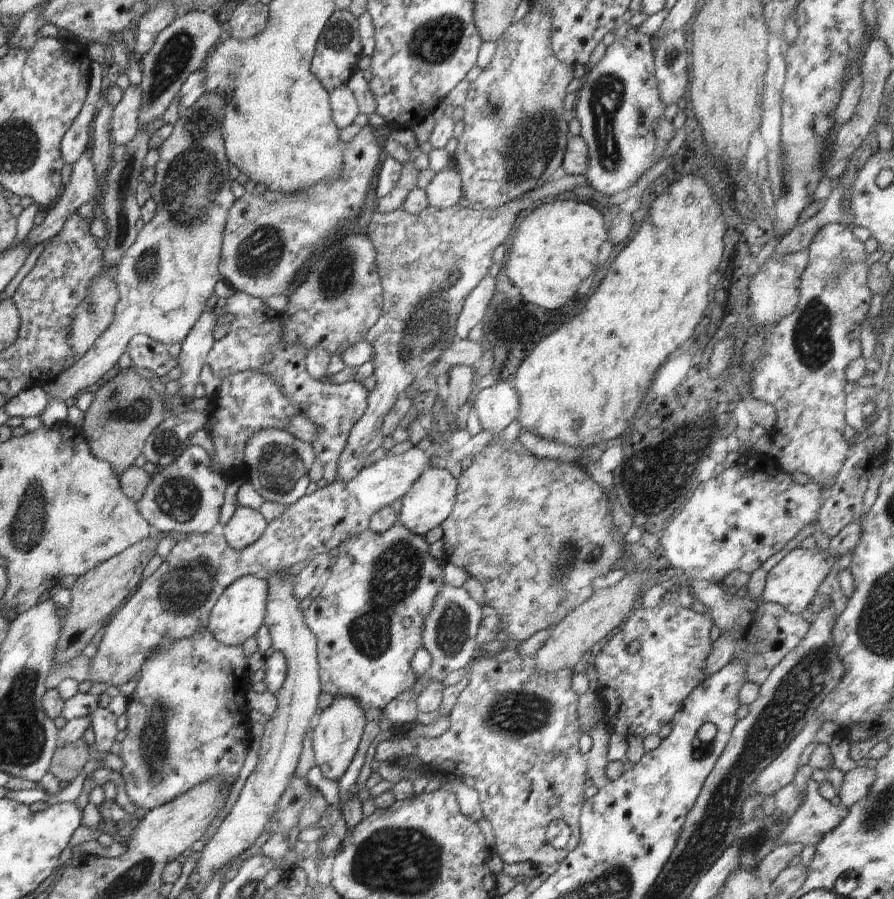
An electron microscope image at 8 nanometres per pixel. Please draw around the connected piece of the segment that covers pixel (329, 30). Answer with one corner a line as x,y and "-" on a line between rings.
336,9
334,14
328,19
322,34
318,39
314,58
312,59
311,71
322,83
322,86
331,91
345,85
348,79
355,73
357,62
362,56
362,47
358,32
358,17
350,11
339,11

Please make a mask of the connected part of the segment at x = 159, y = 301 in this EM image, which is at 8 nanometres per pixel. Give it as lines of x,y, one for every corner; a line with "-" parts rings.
208,91
192,103
192,106
181,109
171,135
159,147
155,182
152,184
152,198
157,204
155,215
137,232
134,244
126,251
117,266
119,301
115,306
115,321
96,339
94,346
79,361
41,388
49,399
58,398
70,404
81,392
99,385
104,378
113,373
117,360
133,336
146,335
168,347
175,342
181,343
208,308
206,301
214,294
216,282
222,278
219,262
223,232
230,207
235,201
231,190
233,180
228,175
230,162
220,130
226,108
225,100
221,96
223,95
220,93

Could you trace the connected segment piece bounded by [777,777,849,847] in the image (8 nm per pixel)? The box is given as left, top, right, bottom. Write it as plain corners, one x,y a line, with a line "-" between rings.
808,780
807,794
801,807
790,817
784,830
777,836
780,846
802,843
814,846
823,834
835,829
849,813
847,807
831,804
818,792
818,783

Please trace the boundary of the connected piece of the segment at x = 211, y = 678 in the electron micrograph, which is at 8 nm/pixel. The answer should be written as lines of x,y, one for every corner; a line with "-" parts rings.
206,630
180,639
166,649
158,649
144,661
140,670
142,677
127,699
125,713
128,716
128,725
118,753
125,764
120,773
127,781
127,795
137,807
152,810
212,777
232,788
252,742
252,720
245,697
250,688
246,658
241,645
226,646

